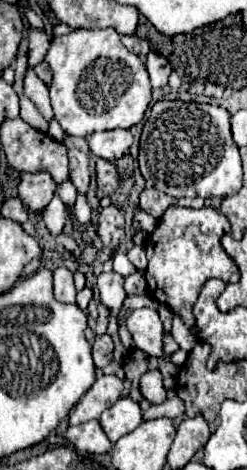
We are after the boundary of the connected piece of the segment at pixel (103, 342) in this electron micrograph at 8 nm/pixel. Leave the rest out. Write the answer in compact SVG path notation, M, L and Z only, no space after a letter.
M110 334L104 336L96 336L94 344L92 344L92 358L98 370L102 370L104 366L110 364L112 360L112 350L114 350L114 342L110 338Z

